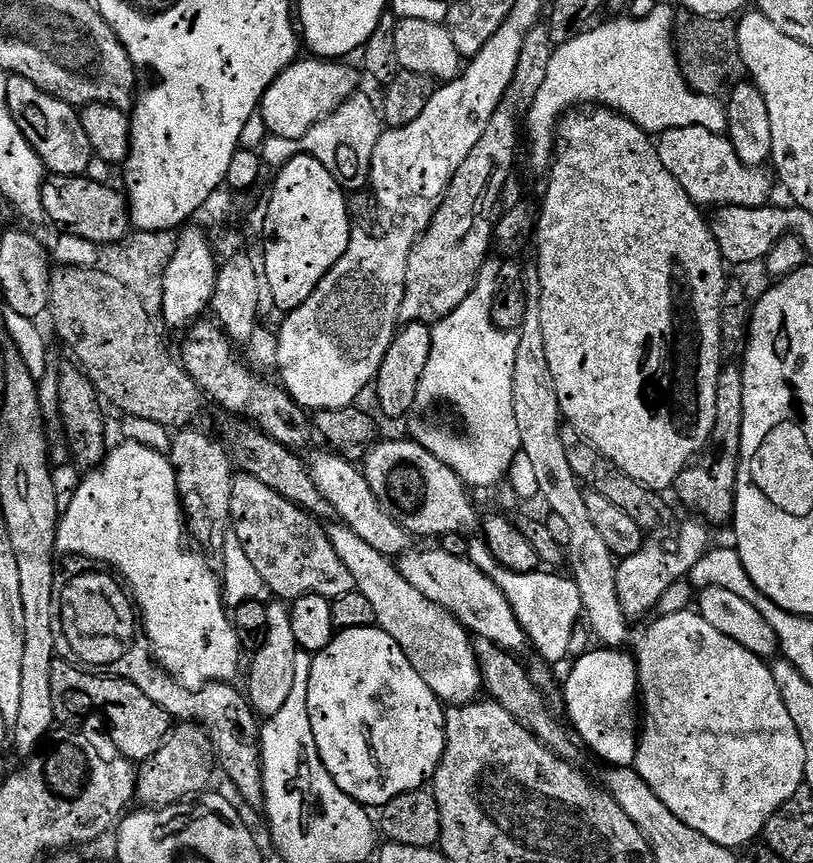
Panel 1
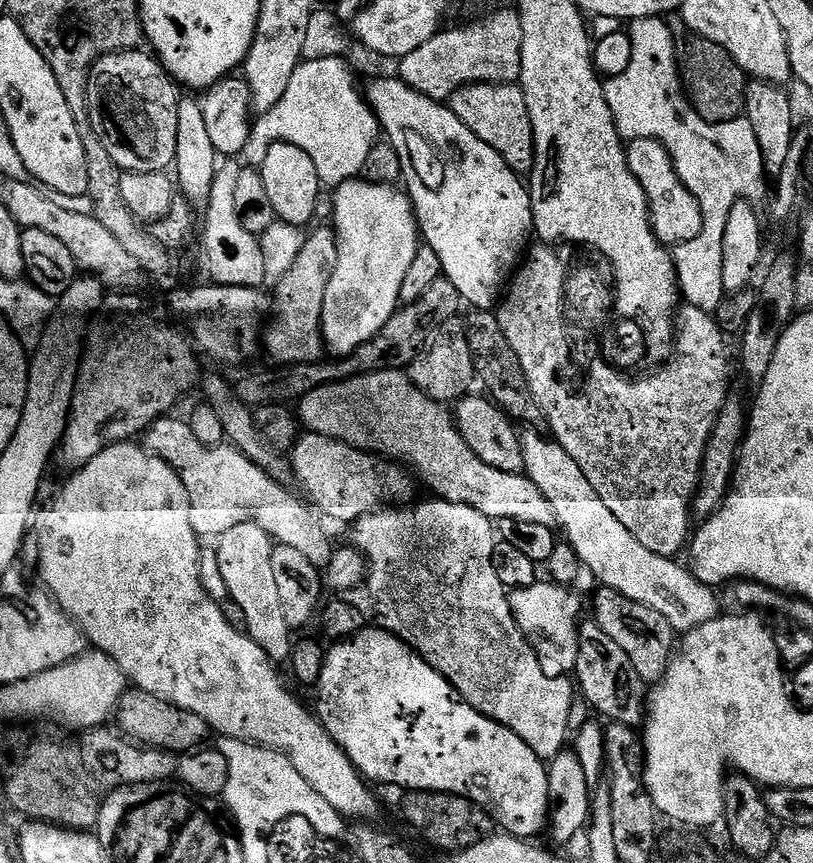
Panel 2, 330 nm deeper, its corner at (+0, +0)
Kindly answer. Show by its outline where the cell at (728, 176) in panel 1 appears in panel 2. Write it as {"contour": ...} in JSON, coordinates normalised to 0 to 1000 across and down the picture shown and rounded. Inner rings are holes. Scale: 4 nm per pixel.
{"contour":[[[785,160],[771,168],[770,175],[780,206],[785,206],[785,211],[795,220],[802,265],[807,275],[819,285],[843,283],[859,276],[866,261],[863,239],[859,236],[859,229],[854,229],[854,225],[836,210],[820,173],[807,162]]]}

